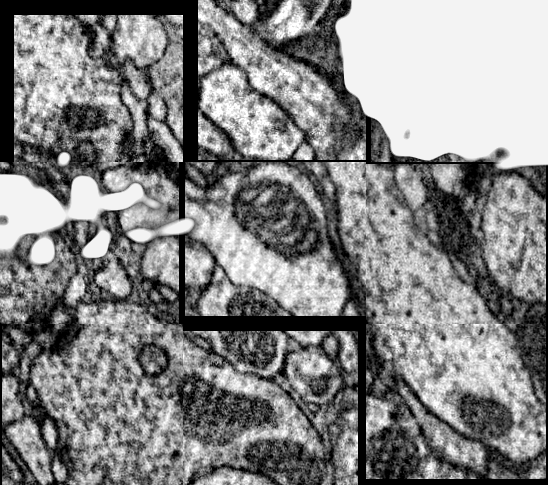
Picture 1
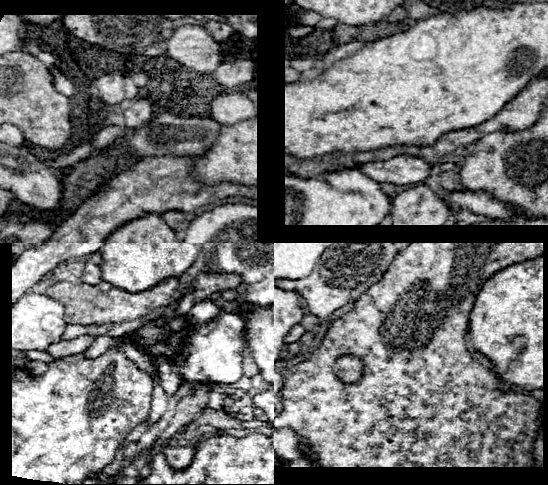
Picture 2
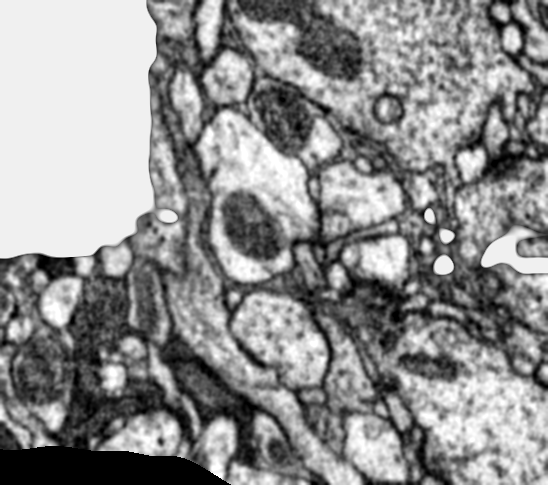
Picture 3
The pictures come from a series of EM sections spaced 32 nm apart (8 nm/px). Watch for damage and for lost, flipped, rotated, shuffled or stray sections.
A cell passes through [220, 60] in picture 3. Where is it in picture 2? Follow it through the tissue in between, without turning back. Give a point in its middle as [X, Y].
[417, 212]

